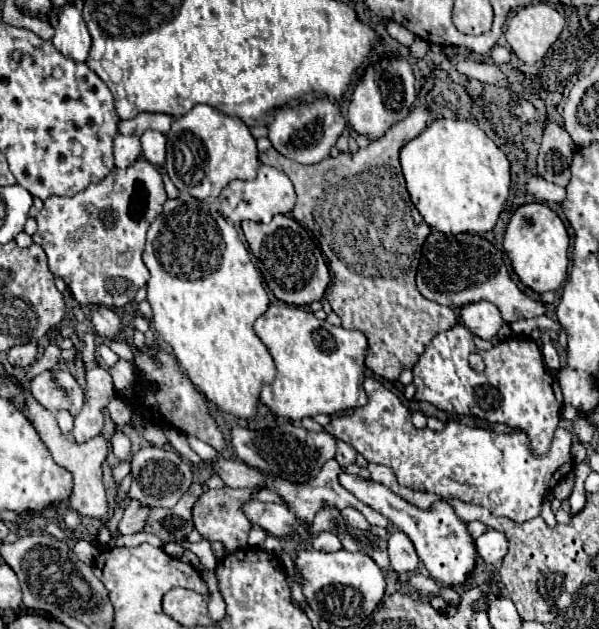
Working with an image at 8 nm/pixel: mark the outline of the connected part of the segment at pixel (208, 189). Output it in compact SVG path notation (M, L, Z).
M196 105L172 123L166 145L166 169L172 183L196 199L218 197L234 179L254 179L260 167L256 139L238 117L228 117L214 107Z

